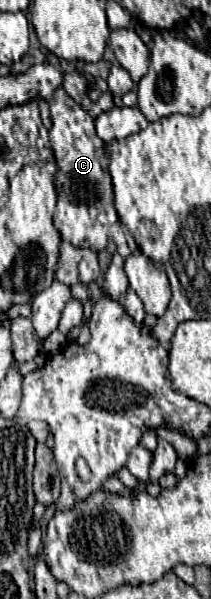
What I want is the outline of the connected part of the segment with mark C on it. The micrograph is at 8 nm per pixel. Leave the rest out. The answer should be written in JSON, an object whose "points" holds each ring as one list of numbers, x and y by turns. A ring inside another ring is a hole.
{"points":[[64,89,54,93,50,101,50,113,52,127,48,133,56,163,60,167,56,173,58,203,54,211,54,225,64,241,98,253,108,243,108,229,118,223,104,141,96,135,94,119,80,105,76,105,76,101]]}

